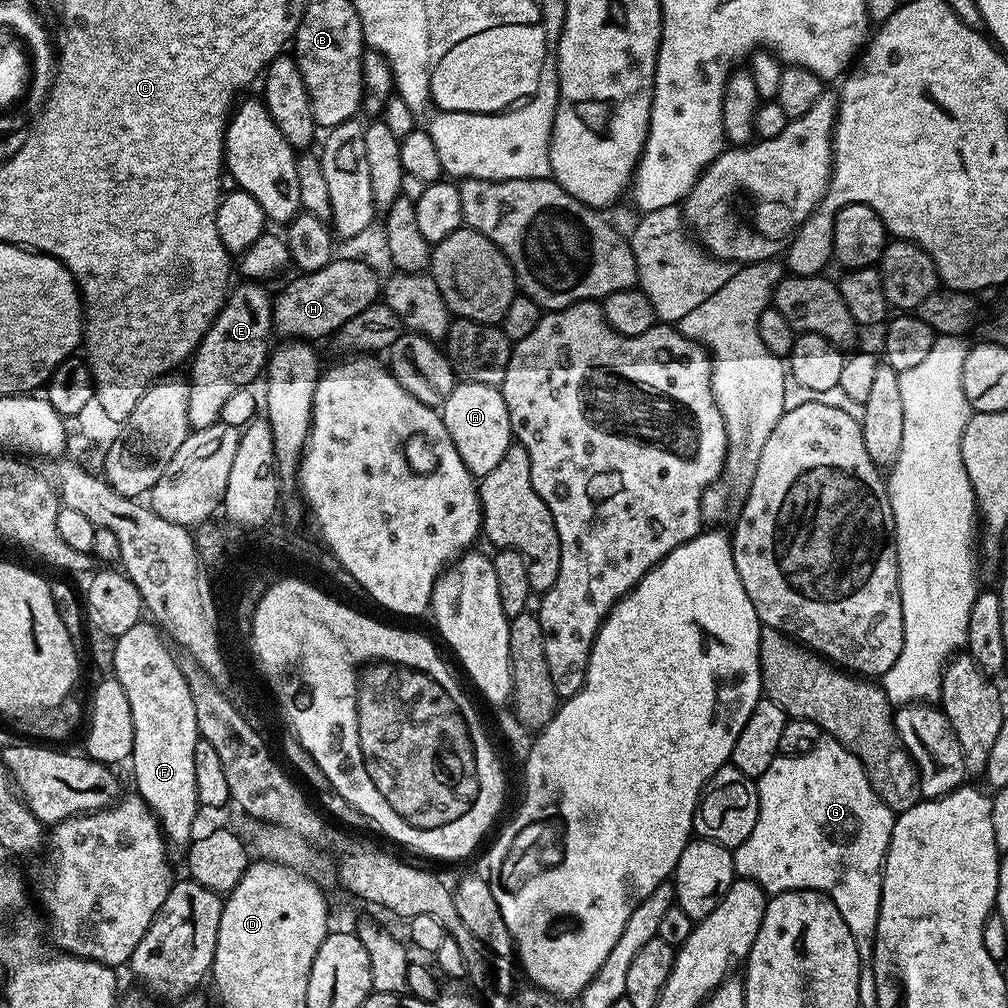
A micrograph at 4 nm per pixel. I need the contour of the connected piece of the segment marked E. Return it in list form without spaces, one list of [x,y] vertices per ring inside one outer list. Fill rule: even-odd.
[[[240,282],[227,293],[223,308],[216,320],[208,327],[208,333],[200,339],[191,357],[192,376],[188,381],[188,426],[189,429],[209,428],[219,421],[223,404],[230,394],[239,388],[247,388],[256,375],[263,373],[270,355],[268,334],[273,331],[273,297],[263,283]]]

